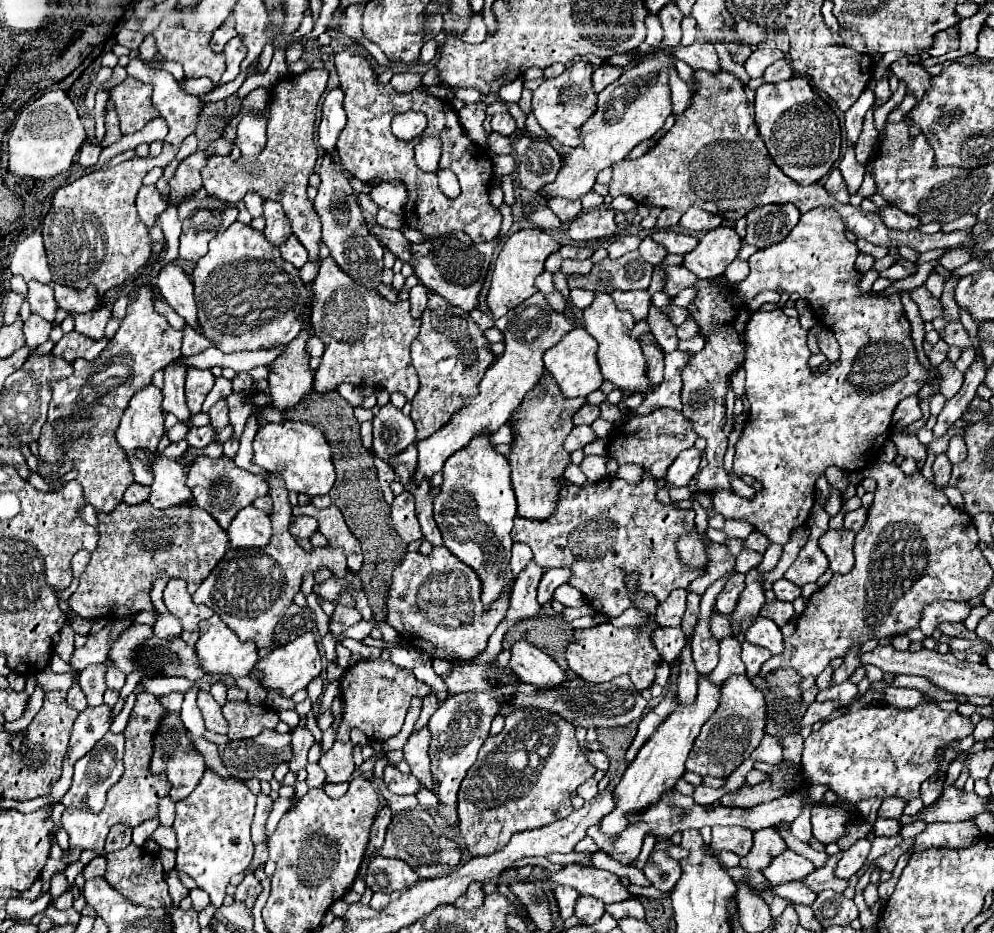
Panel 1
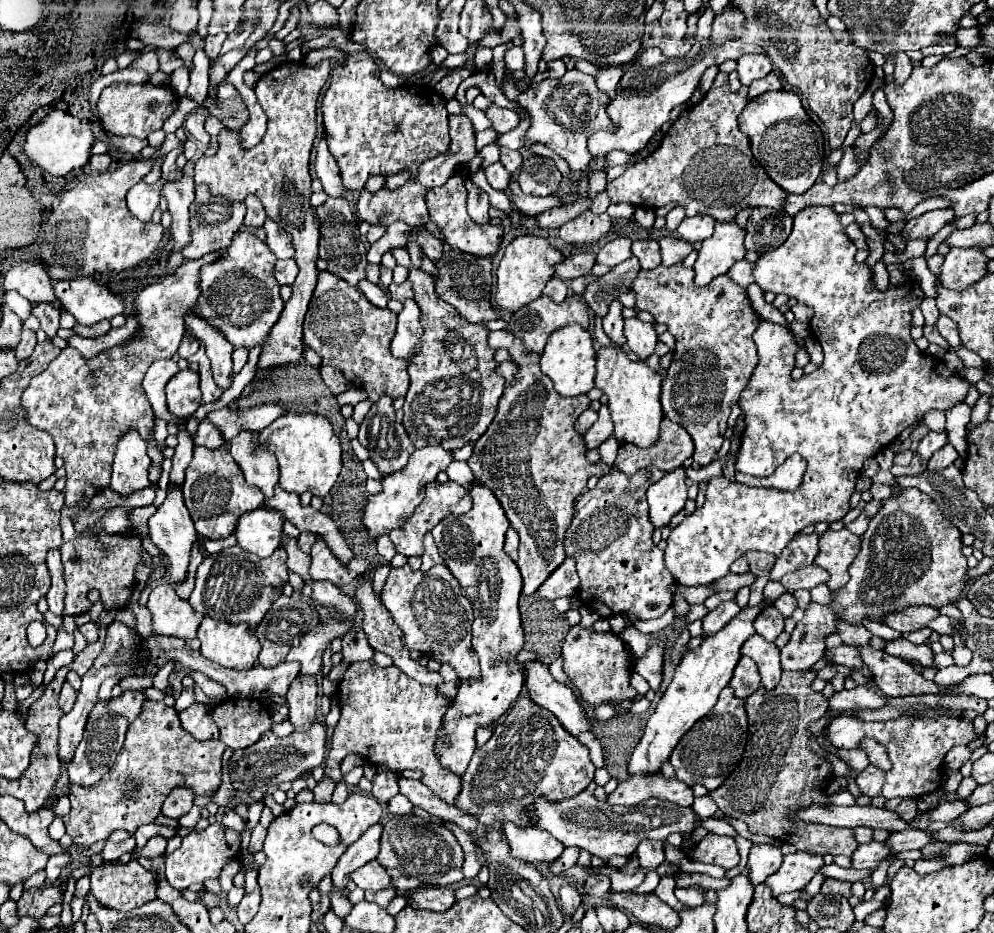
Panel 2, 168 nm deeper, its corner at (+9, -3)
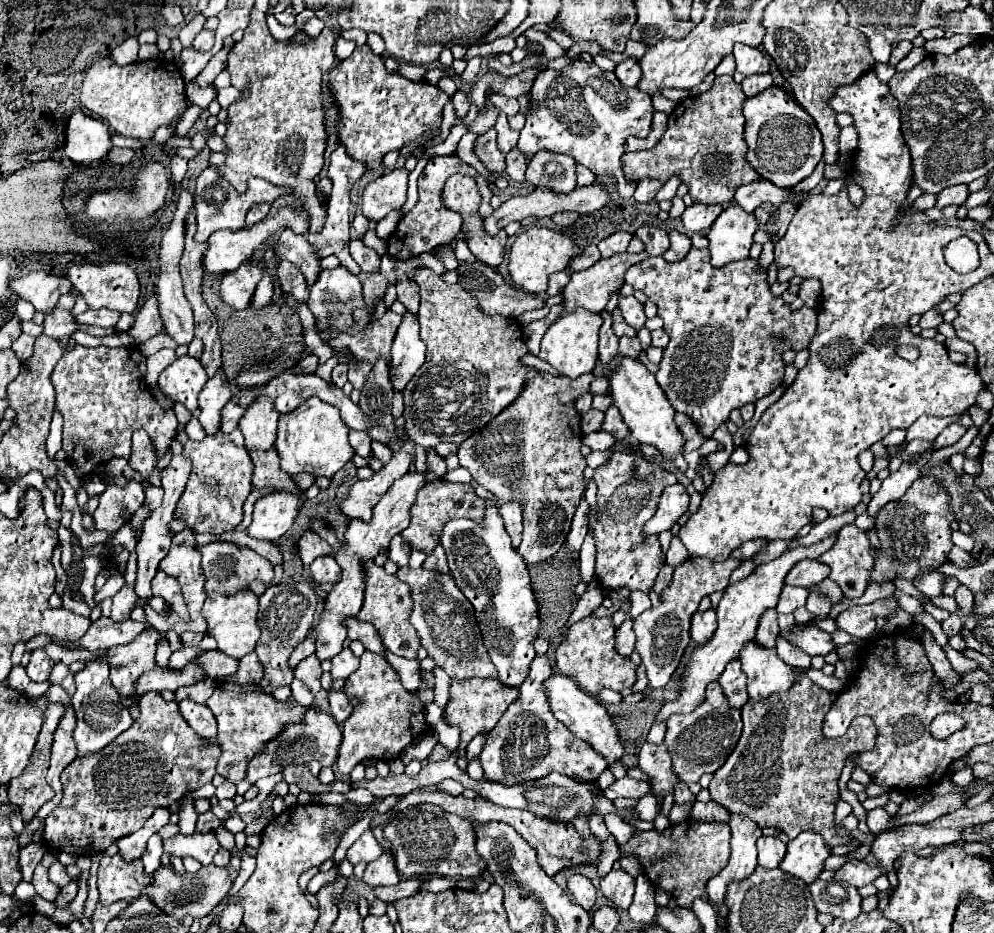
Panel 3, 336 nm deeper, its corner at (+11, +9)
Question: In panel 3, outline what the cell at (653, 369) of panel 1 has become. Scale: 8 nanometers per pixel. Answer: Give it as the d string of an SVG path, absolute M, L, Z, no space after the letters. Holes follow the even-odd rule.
M620 296L618 308L622 310L624 320L626 320L634 330L644 328L644 322L646 322L648 318L646 318L646 314L644 314L644 306L642 306L634 296L628 296L628 298Z

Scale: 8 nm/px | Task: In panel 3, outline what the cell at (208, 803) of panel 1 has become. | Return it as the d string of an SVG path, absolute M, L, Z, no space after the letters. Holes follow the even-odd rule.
M194 832L190 836L176 834L168 840L164 840L166 854L178 856L178 858L192 856L192 858L200 860L204 866L212 864L212 858L218 852L218 848L220 848L220 844L218 844L214 832Z

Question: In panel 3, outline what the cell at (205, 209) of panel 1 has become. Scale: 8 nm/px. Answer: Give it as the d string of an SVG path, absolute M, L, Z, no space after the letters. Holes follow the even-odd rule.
M206 168L198 178L196 178L196 190L194 190L194 210L196 210L196 234L194 234L194 240L196 242L206 242L208 236L216 230L240 230L244 228L244 218L246 218L246 212L252 204L256 202L268 202L272 204L276 198L288 194L290 190L288 188L278 188L278 186L272 186L270 182L266 180L260 180L260 178L250 178L248 180L248 192L244 194L238 194L232 184L228 184L224 178L220 178L216 174L216 168Z

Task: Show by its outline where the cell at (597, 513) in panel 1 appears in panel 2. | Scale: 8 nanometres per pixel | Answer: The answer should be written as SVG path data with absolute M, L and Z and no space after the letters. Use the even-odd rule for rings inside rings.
M612 468L610 474L602 476L592 490L584 492L576 500L576 514L566 532L566 554L576 558L580 574L578 598L586 608L594 610L602 618L610 618L614 614L634 614L640 620L650 620L662 616L672 604L672 594L668 588L672 586L674 578L664 564L664 552L652 542L654 528L650 524L646 504L646 490L662 476L664 472L660 468L642 468L630 478L622 476L618 468Z

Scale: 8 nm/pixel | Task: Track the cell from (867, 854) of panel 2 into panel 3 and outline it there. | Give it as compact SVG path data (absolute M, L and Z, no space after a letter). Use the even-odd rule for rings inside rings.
M906 824L904 828L892 828L892 830L884 830L884 832L876 834L874 836L874 842L872 842L870 854L874 856L874 860L878 860L878 864L882 868L886 868L886 874L890 884L896 887L898 885L898 879L894 871L894 860L902 852L918 850L918 848L924 848L924 846L944 846L944 844L952 844L952 842L958 842L960 840L960 834L962 834L962 830L930 830L924 824Z

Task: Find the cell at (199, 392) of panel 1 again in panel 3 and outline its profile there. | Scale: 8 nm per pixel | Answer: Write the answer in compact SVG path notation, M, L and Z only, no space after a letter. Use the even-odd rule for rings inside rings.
M180 356L170 364L158 380L158 386L176 402L182 402L188 410L198 408L198 392L208 380L200 360L192 356Z

